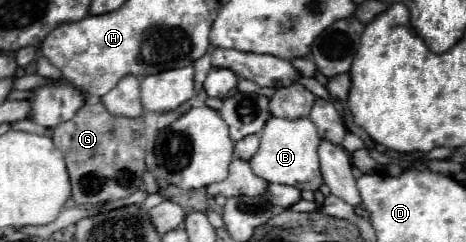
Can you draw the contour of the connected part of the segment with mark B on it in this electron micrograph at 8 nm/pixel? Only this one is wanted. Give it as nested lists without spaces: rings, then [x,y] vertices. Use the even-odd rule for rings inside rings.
[[[271,117],[261,133],[261,145],[255,157],[249,161],[255,175],[269,183],[281,183],[281,185],[293,185],[299,189],[311,189],[317,191],[323,185],[321,173],[319,173],[319,133],[315,123],[311,119],[279,119]]]

